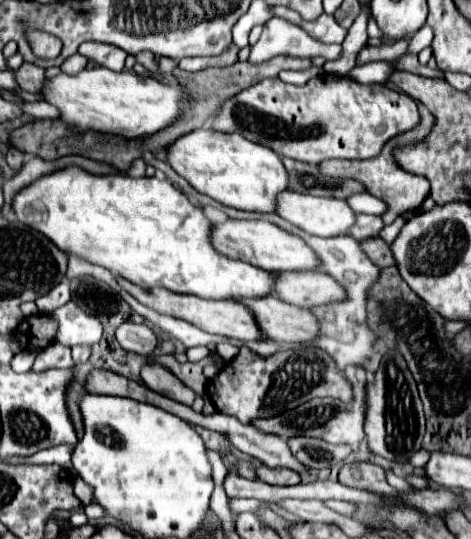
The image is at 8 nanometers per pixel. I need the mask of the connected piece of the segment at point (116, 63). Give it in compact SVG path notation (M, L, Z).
M87 41L79 47L79 53L85 55L87 59L95 61L101 67L107 67L111 71L123 71L125 67L125 59L127 53L117 49L115 45L105 45L105 43L97 43L97 41Z

